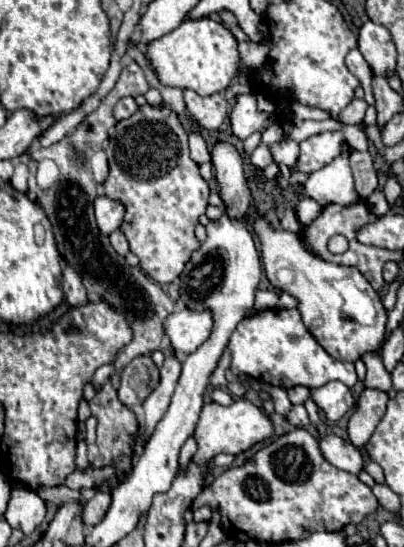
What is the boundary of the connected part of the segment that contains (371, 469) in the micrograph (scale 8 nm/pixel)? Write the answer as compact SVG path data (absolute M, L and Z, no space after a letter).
M362 448L362 454L364 454L364 460L366 460L366 472L378 482L378 484L382 484L384 482L384 474L382 474L382 468L374 462L374 460L370 460L370 456L368 456L368 452L366 452L366 448Z

